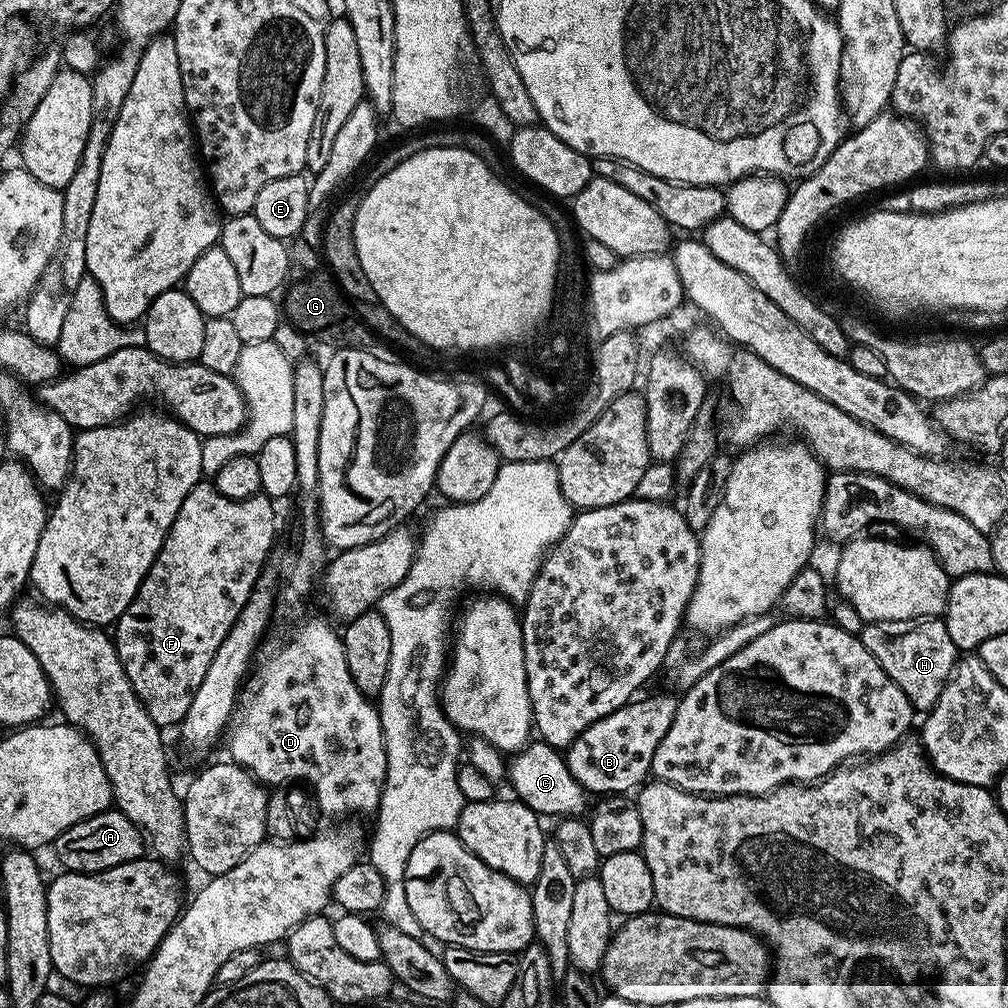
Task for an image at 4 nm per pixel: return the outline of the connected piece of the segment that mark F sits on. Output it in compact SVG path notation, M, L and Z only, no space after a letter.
M201 482L195 484L190 490L190 494L186 494L174 522L170 526L168 537L164 539L162 550L156 561L150 566L148 577L140 583L138 594L130 602L128 609L121 614L120 619L116 621L114 625L116 653L123 660L124 671L128 673L138 698L144 704L144 708L155 724L161 726L167 726L167 724L179 725L181 718L186 714L186 710L190 710L190 702L194 702L194 694L198 694L198 686L202 686L202 678L206 675L206 669L210 666L210 658L214 658L218 646L222 646L222 638L226 638L230 626L234 626L242 606L246 606L246 602L258 582L260 573L269 563L268 555L271 554L272 543L276 540L276 512L272 509L272 504L273 501L263 494L257 494L245 500L231 500L216 489L215 483Z

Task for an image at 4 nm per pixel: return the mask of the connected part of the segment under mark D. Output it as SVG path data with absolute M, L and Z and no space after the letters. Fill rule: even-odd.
M310 616L286 636L269 639L257 651L254 674L245 679L232 723L226 729L226 744L228 740L231 763L251 770L265 785L288 786L295 780L305 780L316 795L317 806L326 815L352 818L355 812L375 813L379 809L386 782L386 742L379 707L354 686L341 633L329 620Z

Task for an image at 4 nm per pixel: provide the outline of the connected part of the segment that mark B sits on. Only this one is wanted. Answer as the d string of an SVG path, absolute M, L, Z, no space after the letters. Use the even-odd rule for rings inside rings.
M671 691L664 692L662 696L648 696L645 700L633 699L624 707L606 714L606 718L598 718L598 722L586 726L586 730L582 730L582 734L578 734L574 742L568 745L568 769L584 787L585 793L631 793L649 779L654 754L662 738L666 738L680 705L679 699Z

